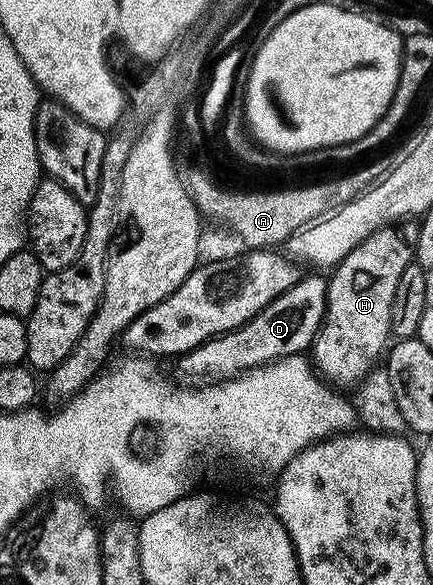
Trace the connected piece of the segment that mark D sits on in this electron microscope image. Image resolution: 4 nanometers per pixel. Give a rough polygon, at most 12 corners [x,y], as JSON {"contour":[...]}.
{"contour":[[304,274],[241,327],[180,356],[193,385],[302,354],[328,280]]}

